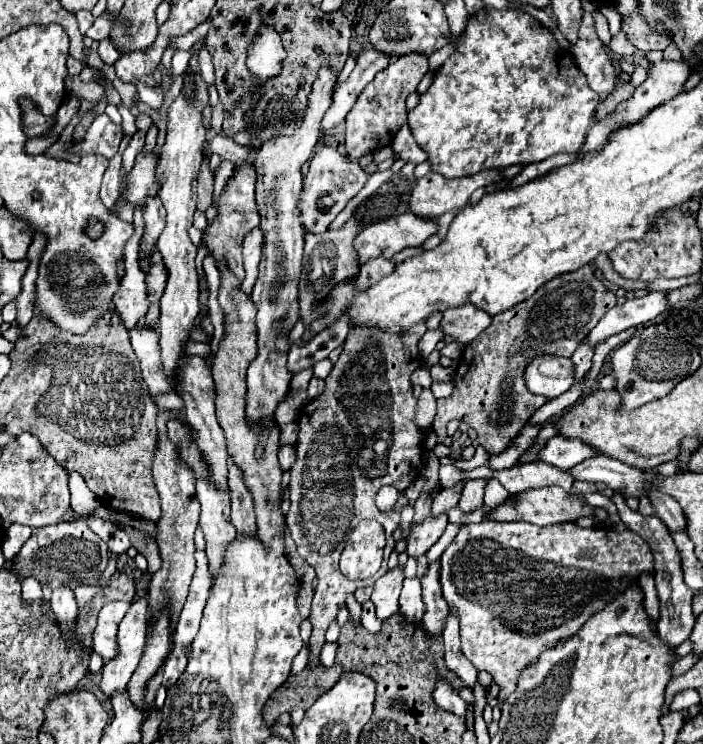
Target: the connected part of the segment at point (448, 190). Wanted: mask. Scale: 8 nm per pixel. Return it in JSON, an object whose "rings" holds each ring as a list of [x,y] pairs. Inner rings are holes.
{"rings":[[[483,170],[475,176],[447,180],[435,172],[419,178],[409,194],[409,212],[423,220],[437,220],[449,210],[463,208],[471,194],[491,182],[503,180],[501,170]]]}

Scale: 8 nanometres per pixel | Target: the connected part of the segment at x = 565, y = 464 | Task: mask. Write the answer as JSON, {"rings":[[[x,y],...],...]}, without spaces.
{"rings":[[[551,438],[545,448],[541,448],[537,452],[537,462],[547,462],[551,466],[557,466],[561,470],[567,470],[579,462],[583,462],[585,458],[595,456],[593,450],[587,450],[587,446],[583,446],[583,442],[571,442],[567,438]]]}

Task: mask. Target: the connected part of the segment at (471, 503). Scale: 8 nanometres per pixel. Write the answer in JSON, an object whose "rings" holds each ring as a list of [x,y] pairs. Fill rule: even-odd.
{"rings":[[[488,479],[470,480],[464,486],[458,507],[464,513],[470,513],[483,506],[484,488]]]}

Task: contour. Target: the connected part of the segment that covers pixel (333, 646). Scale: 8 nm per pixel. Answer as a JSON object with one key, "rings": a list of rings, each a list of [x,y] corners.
{"rings":[[[326,642],[323,645],[320,654],[321,664],[323,664],[326,667],[332,666],[335,660],[336,652],[337,652],[337,643]]]}

